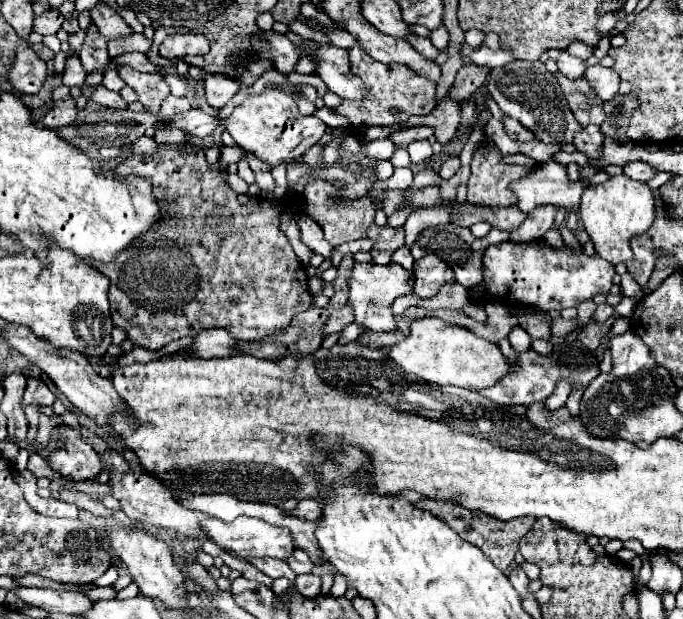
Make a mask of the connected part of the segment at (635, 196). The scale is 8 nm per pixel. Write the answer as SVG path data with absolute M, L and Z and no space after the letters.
M626 174L610 176L604 184L594 184L584 190L580 202L580 220L592 238L598 256L610 264L622 264L634 258L630 238L634 234L644 234L654 220L654 196L646 182L636 182Z

